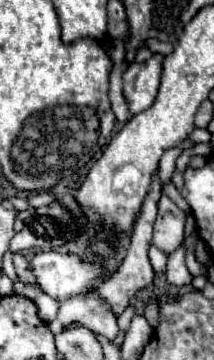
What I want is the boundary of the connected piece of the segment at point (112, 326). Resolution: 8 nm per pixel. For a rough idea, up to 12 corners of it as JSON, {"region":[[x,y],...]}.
{"region":[[69,298],[48,326],[56,335],[71,322],[115,338],[117,316],[101,298]]}

